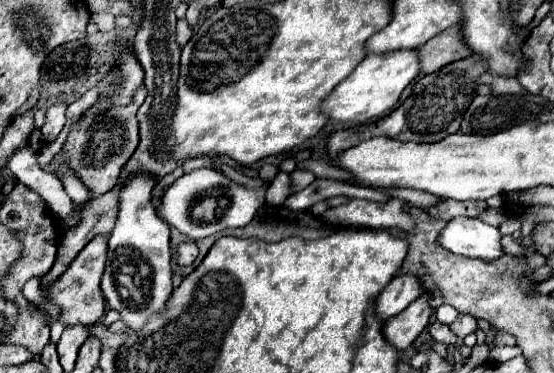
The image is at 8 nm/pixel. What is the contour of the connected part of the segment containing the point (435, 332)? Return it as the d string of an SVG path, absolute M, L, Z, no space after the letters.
M434 320L434 322L430 324L428 332L430 332L430 336L432 336L436 342L444 342L444 344L448 344L448 346L456 346L456 344L458 344L458 336L450 330L450 326L440 324L438 320Z

